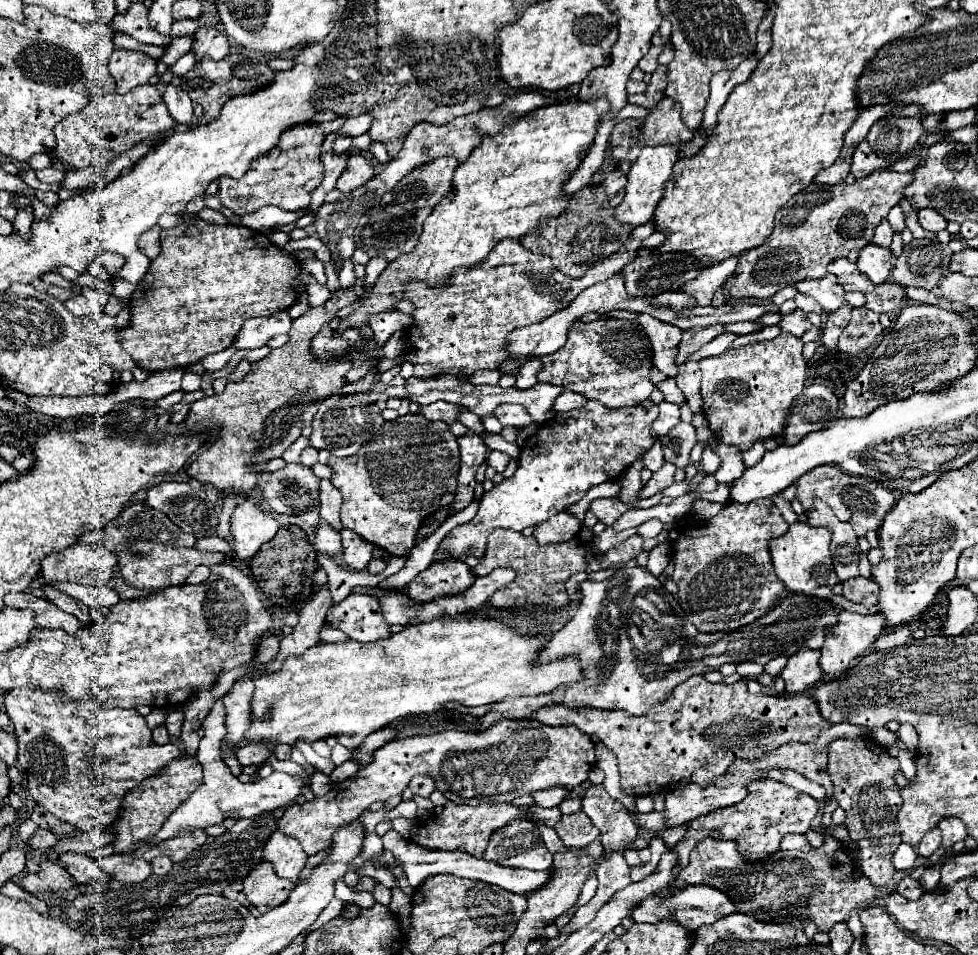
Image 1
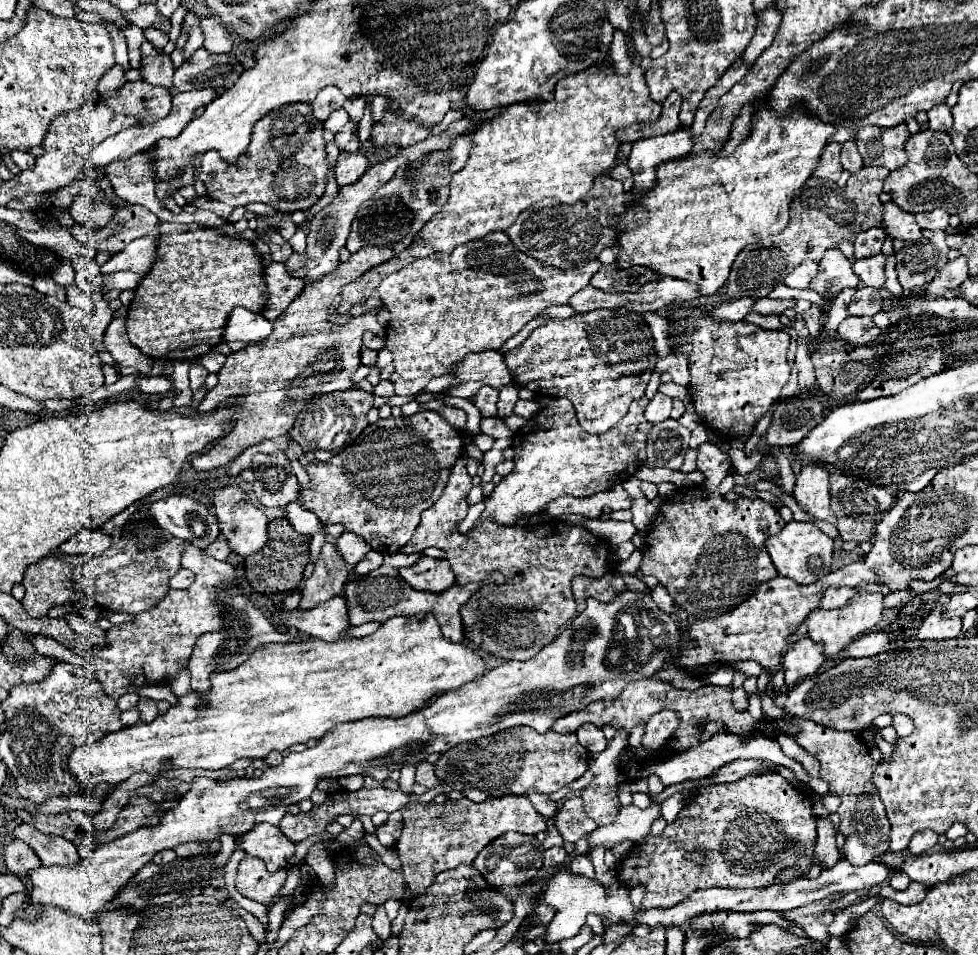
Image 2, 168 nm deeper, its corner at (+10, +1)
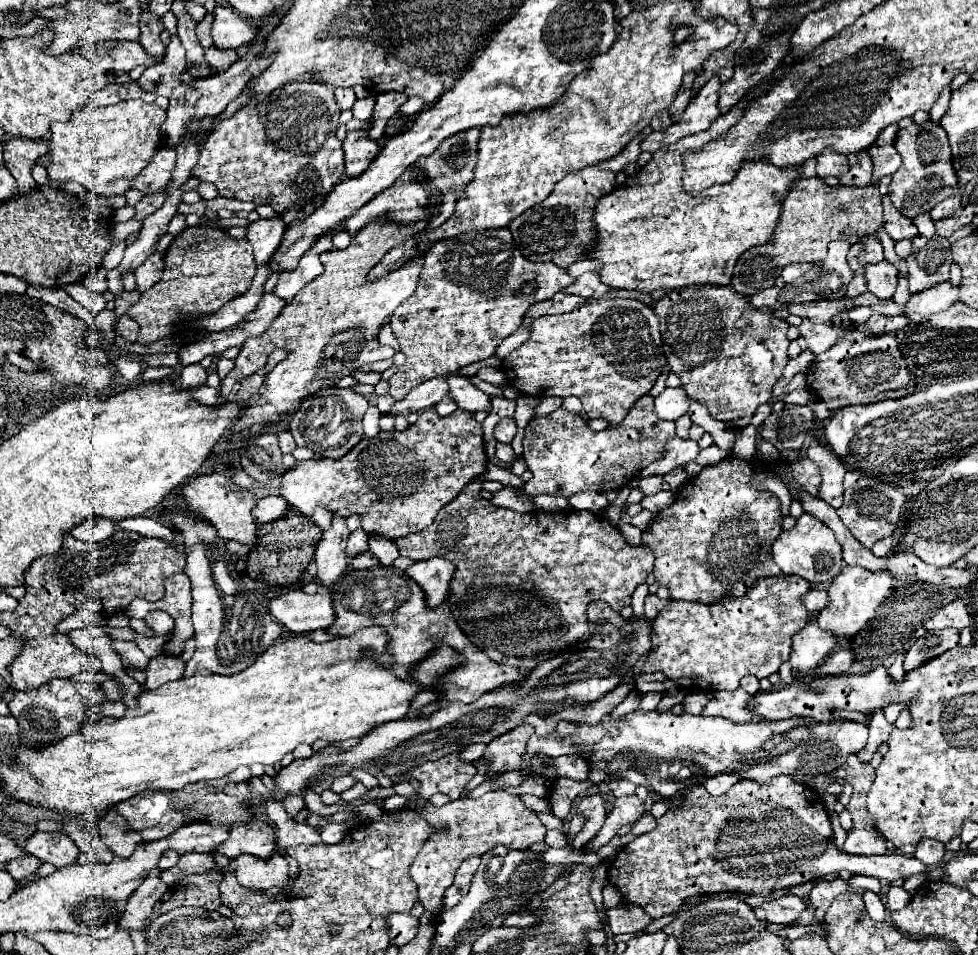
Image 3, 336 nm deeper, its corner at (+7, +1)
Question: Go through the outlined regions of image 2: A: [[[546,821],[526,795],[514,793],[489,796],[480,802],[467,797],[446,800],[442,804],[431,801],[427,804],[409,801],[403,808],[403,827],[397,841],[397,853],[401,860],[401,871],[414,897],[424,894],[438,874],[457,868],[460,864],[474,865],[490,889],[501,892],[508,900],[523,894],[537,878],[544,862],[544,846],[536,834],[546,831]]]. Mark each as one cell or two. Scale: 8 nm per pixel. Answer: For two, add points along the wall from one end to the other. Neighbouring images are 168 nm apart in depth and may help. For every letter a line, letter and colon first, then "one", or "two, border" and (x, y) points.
A: two, border (535, 835), (513, 830), (499, 835), (475, 856), (472, 860), (473, 864)

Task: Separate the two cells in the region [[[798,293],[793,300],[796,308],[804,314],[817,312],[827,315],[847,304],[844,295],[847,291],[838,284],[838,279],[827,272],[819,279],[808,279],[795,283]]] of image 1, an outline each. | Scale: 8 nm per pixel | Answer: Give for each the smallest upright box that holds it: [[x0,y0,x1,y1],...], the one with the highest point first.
[[795,272,847,315],[793,292,824,315]]

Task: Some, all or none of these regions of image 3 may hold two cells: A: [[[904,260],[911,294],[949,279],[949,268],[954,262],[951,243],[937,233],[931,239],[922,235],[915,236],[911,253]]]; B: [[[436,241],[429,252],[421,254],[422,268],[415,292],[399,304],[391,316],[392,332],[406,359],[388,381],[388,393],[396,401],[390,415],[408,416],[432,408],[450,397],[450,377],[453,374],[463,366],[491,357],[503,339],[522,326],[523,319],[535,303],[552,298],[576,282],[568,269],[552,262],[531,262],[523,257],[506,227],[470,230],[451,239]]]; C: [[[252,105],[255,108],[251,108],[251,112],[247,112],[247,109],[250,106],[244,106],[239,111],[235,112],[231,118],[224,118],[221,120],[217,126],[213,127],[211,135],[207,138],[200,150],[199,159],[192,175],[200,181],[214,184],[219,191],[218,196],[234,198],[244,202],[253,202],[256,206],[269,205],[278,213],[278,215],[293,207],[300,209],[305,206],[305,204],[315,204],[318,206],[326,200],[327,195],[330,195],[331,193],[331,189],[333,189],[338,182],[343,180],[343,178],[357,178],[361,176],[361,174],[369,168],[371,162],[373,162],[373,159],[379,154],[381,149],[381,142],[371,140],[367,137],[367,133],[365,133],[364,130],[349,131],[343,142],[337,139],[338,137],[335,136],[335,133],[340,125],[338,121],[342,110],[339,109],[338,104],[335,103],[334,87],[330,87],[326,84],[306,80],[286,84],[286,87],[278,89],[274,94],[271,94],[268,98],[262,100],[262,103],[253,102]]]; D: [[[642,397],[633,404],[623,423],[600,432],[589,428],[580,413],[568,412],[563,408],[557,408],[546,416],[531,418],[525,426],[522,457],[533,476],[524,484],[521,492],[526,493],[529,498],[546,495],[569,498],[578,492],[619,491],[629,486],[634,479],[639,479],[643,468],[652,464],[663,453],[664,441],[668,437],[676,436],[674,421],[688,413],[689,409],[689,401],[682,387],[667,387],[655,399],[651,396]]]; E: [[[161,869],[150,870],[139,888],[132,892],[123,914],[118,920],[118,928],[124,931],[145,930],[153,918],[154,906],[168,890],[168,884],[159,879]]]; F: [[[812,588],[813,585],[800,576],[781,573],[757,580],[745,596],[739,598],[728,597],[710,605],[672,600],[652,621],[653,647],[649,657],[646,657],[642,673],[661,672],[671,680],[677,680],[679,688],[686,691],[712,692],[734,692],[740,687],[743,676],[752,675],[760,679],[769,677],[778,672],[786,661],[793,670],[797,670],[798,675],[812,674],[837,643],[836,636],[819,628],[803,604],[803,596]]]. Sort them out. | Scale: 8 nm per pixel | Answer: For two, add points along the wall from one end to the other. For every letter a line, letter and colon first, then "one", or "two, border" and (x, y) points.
A: one
B: two, border (452, 374), (445, 373), (423, 380), (396, 401)
C: two, border (342, 142), (343, 169), (346, 176)
D: two, border (654, 399), (653, 411), (661, 419), (673, 421)
E: one
F: two, border (811, 618), (792, 637), (790, 652), (787, 656), (788, 660)

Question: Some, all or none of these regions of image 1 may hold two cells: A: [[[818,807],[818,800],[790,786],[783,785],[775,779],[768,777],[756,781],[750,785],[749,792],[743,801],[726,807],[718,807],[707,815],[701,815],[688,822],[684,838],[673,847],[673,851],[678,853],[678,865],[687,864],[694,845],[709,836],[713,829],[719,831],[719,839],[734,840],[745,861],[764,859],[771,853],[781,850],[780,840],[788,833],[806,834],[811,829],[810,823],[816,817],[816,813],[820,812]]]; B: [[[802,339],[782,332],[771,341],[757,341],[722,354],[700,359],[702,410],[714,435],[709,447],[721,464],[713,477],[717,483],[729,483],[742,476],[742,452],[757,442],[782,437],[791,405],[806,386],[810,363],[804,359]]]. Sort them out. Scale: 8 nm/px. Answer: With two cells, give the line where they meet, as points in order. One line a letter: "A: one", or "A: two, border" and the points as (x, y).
A: one
B: two, border (713, 440), (725, 444), (733, 444), (742, 451)

